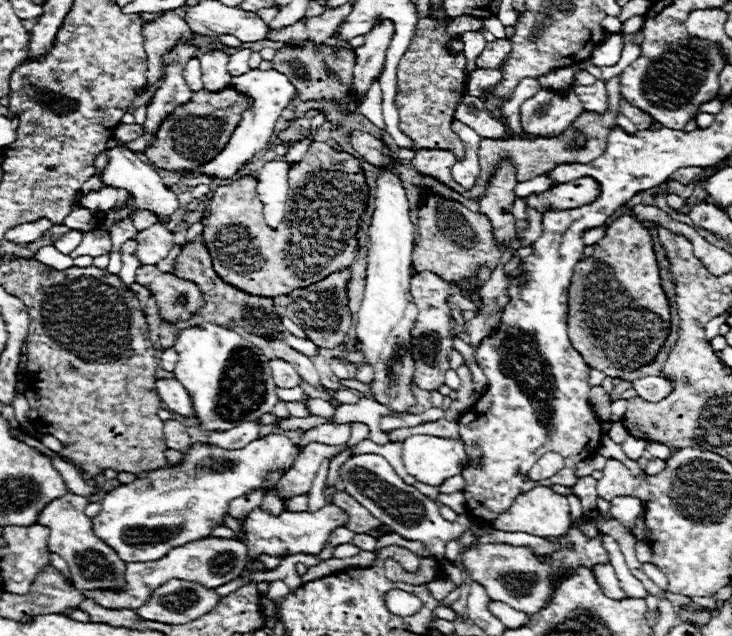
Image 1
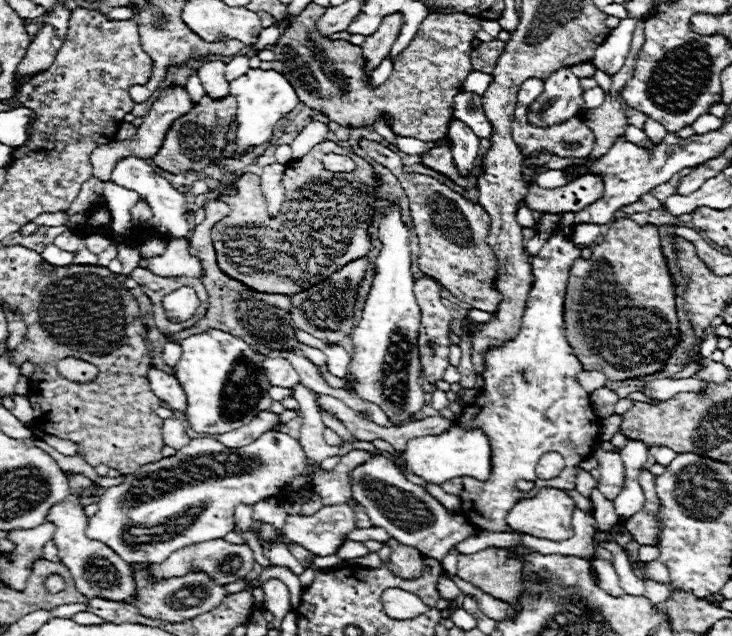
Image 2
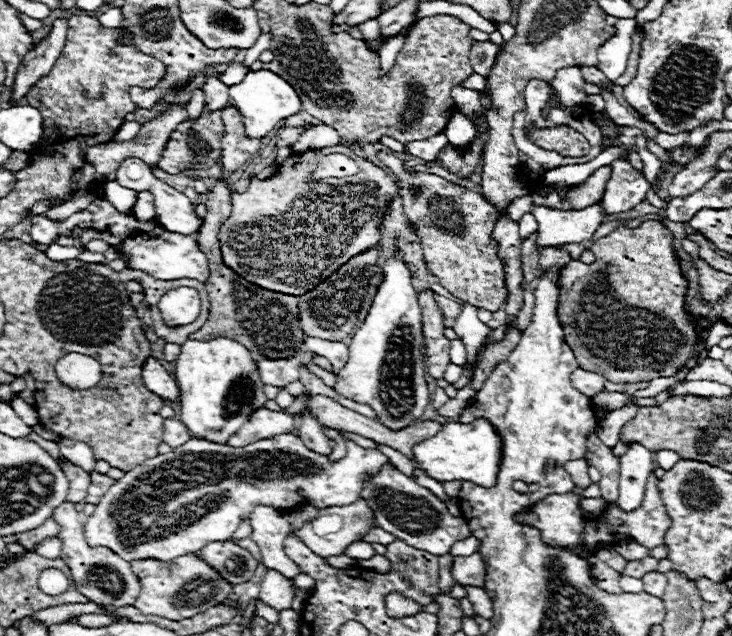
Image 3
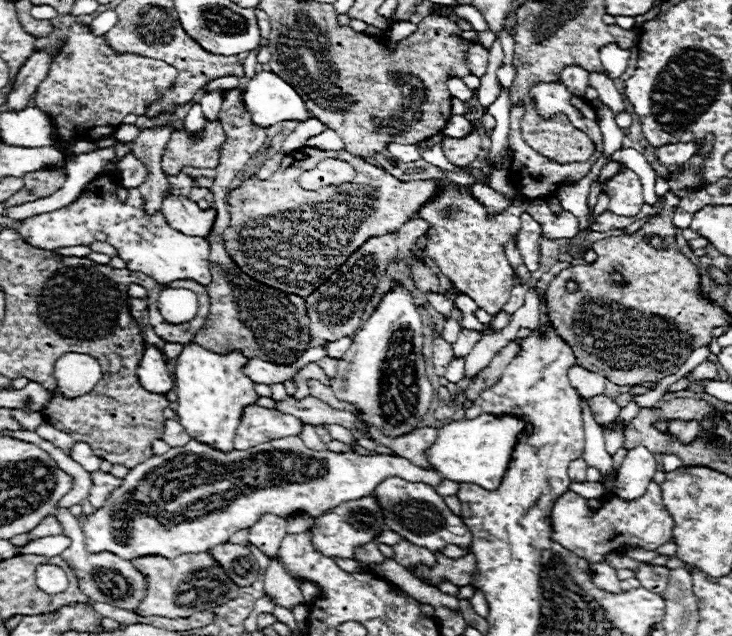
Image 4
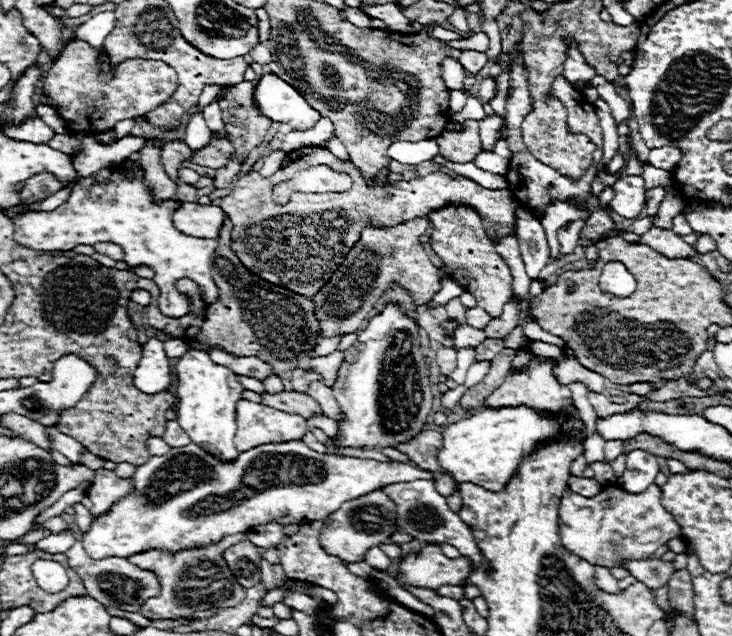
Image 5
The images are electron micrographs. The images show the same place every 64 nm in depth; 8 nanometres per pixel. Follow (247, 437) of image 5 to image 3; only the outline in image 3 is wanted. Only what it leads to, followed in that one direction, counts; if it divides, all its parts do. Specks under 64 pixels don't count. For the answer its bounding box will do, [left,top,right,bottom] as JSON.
[228,408,294,448]

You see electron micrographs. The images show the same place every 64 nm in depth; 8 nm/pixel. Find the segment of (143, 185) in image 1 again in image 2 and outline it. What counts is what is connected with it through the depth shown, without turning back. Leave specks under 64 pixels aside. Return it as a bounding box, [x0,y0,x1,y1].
[110,156,190,238]

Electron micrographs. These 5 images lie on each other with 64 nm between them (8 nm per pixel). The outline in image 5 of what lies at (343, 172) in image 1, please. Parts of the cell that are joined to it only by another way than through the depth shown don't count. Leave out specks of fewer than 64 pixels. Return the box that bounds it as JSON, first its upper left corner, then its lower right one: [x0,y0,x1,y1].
[218,146,518,298]

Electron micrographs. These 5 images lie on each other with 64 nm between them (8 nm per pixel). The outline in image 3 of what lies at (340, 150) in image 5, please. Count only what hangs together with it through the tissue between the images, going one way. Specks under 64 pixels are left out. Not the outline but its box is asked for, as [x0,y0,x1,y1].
[296,124,340,152]

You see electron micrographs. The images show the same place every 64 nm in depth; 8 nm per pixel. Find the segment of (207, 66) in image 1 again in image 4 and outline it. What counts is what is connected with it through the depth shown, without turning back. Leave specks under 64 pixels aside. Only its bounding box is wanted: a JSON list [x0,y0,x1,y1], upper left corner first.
[200,90,224,120]

